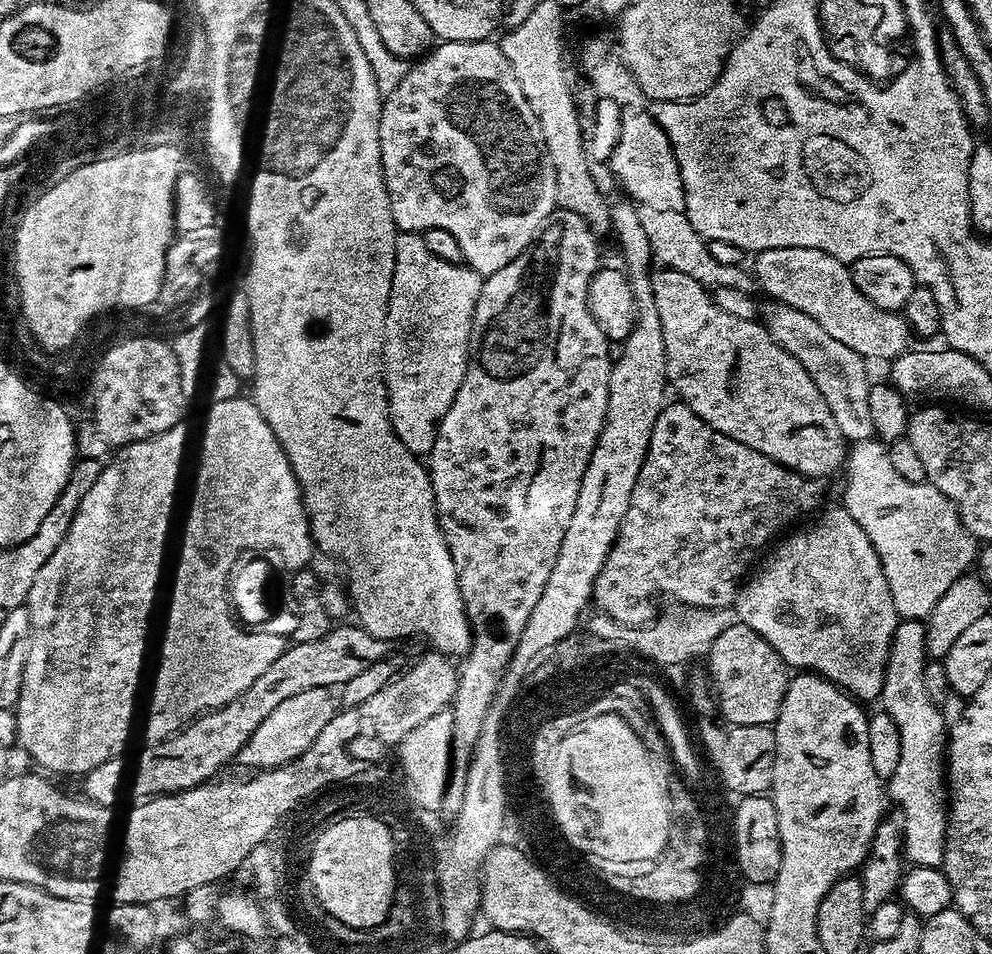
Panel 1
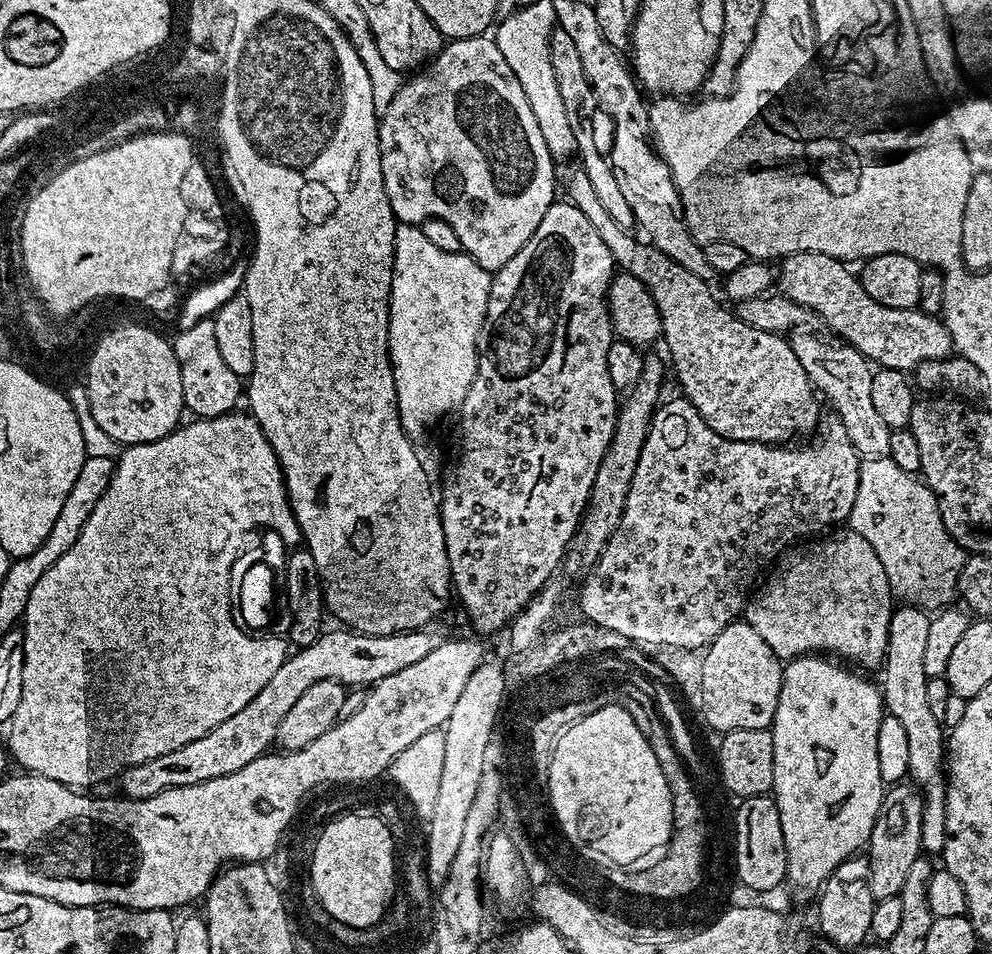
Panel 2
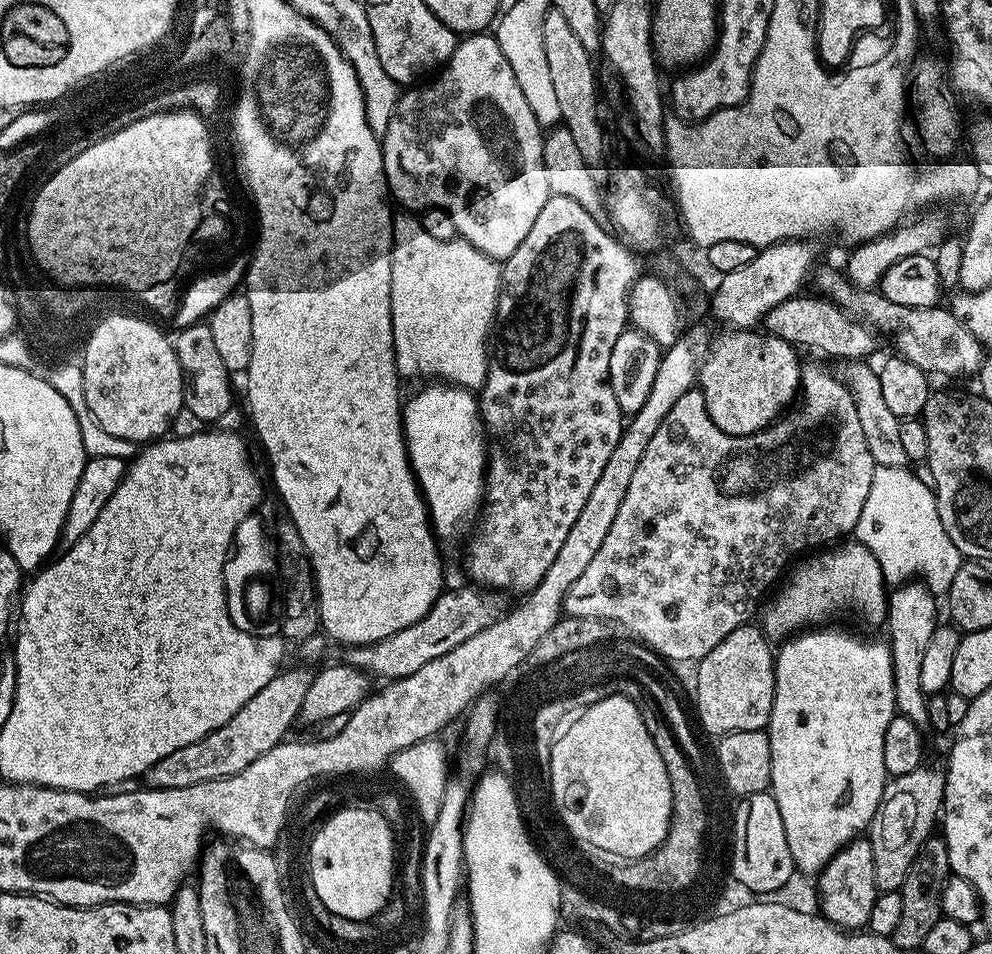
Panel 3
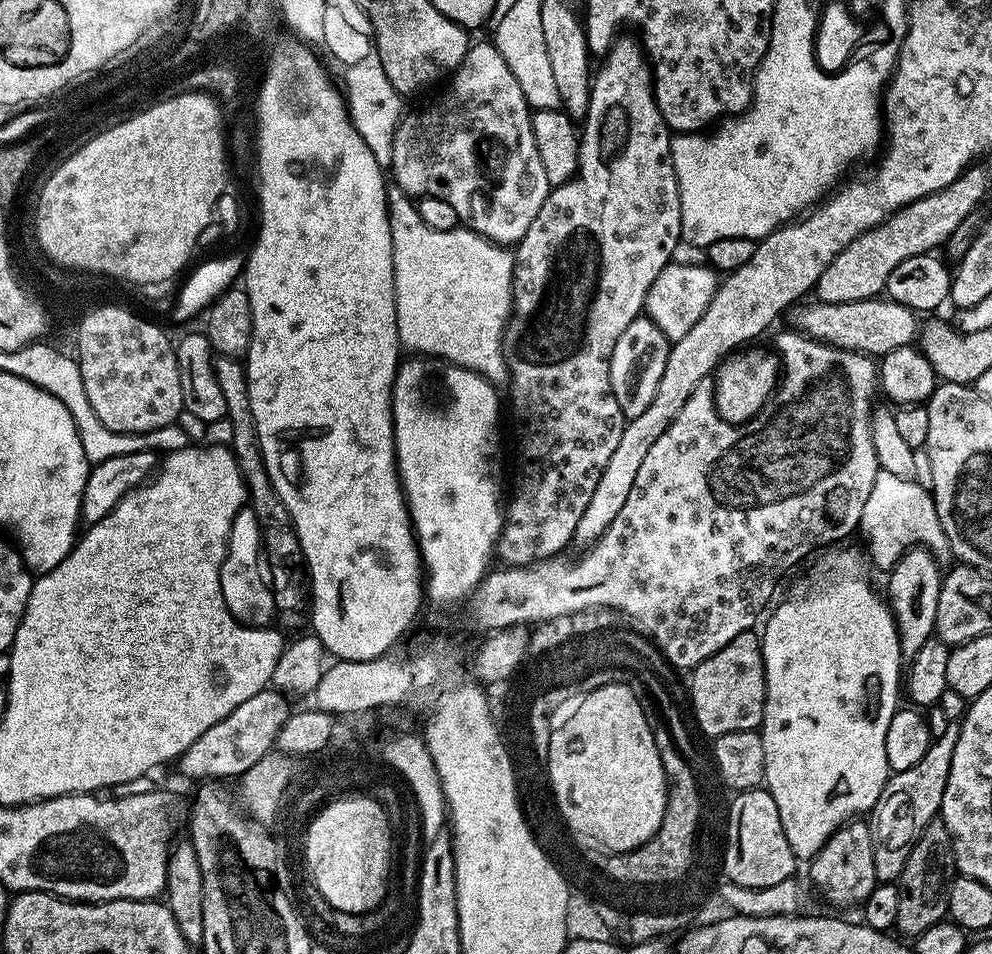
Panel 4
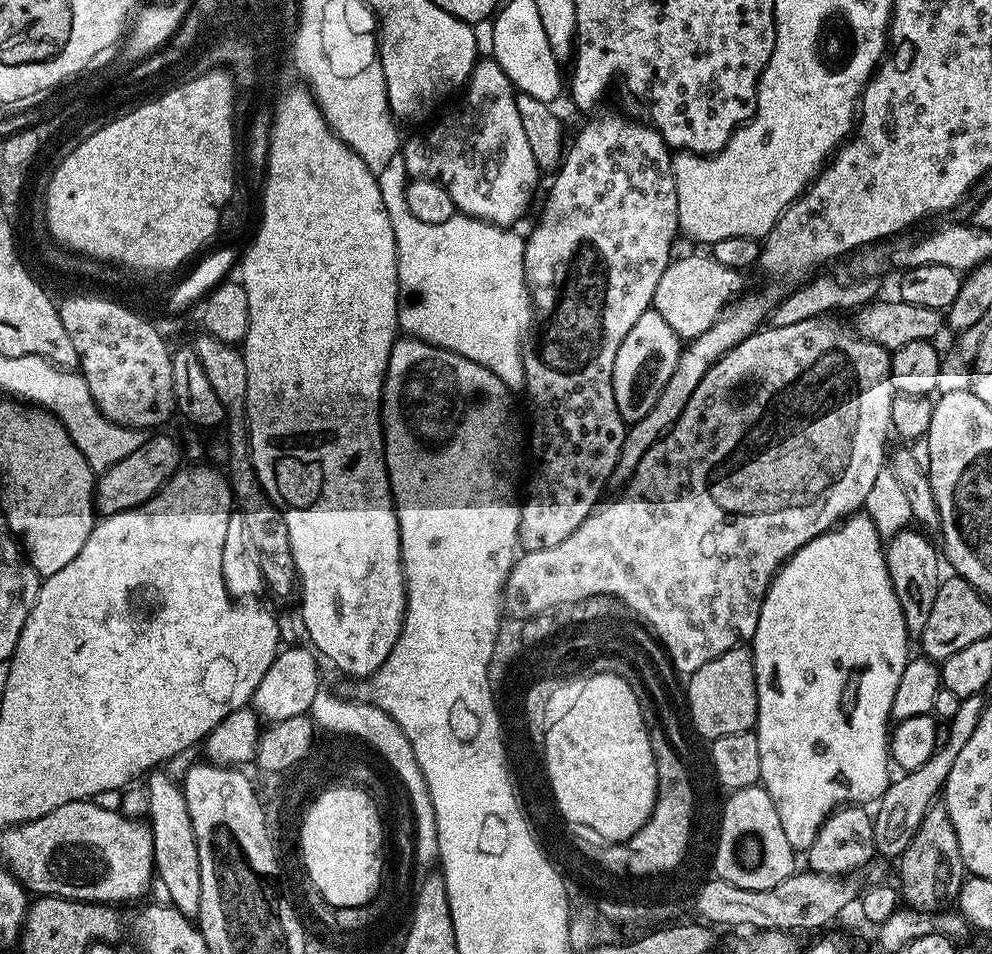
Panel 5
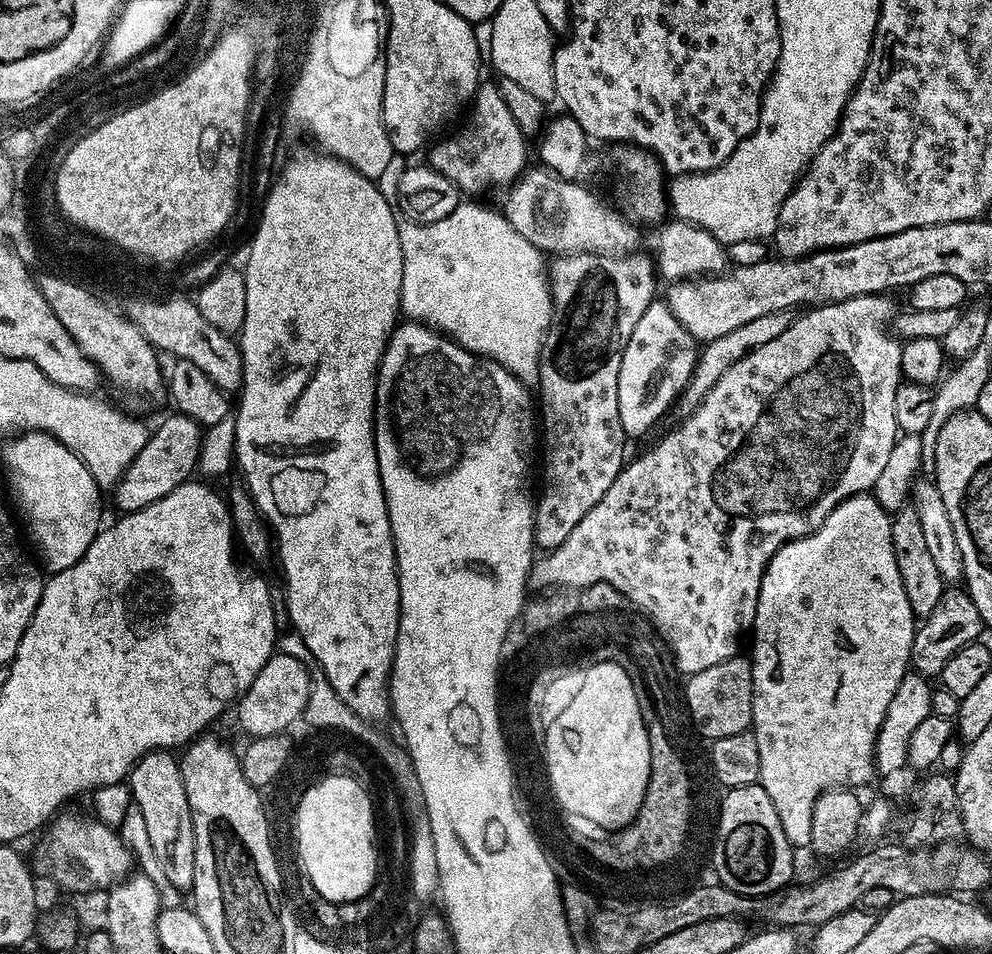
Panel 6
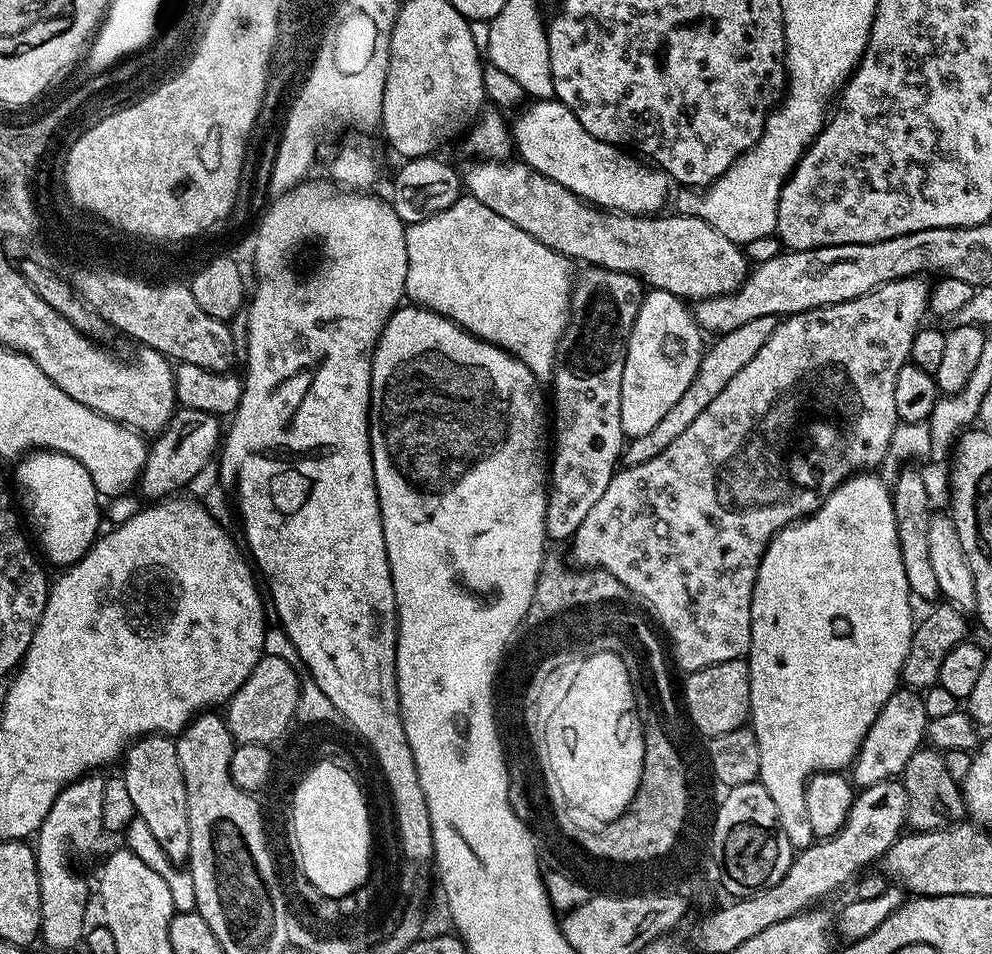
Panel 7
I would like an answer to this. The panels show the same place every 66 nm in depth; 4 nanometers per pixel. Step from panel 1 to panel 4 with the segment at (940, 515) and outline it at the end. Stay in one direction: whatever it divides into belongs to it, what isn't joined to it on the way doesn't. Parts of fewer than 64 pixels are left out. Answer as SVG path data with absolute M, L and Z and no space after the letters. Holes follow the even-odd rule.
M882 470L874 478L870 498L866 498L858 532L859 535L864 535L864 540L868 543L867 559L884 570L891 570L908 549L917 546L928 549L937 561L949 559L948 539L942 530L941 519L938 518L936 501L925 485L923 488L916 483L915 479L898 478L898 474Z

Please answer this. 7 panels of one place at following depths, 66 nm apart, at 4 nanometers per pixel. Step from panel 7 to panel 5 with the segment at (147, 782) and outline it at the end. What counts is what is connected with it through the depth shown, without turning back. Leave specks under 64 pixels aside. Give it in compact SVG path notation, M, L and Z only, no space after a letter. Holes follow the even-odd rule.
M164 770L147 773L147 780L146 816L150 821L154 842L155 879L168 887L172 907L188 920L195 921L202 906L202 866L198 862L198 842L194 834L194 822L186 806L184 789L177 781L175 784Z

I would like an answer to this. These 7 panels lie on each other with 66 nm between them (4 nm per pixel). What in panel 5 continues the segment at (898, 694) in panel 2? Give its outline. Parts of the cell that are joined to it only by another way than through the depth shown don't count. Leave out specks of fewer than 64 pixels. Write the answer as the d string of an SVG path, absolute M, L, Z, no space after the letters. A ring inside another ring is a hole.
M909 526L897 536L887 541L884 557L888 563L890 580L898 594L902 612L906 618L909 633L919 634L926 630L926 621L930 619L930 610L934 607L934 597L942 579L940 560L936 557L936 548L923 536L923 531L915 532Z

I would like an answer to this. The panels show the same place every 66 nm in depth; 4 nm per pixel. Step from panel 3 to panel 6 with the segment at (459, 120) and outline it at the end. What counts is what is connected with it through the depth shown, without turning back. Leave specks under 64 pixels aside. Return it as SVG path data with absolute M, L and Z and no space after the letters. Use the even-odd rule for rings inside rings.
M481 83L471 101L471 108L468 121L453 136L445 140L437 139L427 149L427 163L434 170L446 174L446 178L450 178L450 182L454 182L461 193L503 189L516 181L529 163L528 148L524 145L527 144L526 137L522 130L518 130L518 122L514 122L506 102L502 102L499 83Z

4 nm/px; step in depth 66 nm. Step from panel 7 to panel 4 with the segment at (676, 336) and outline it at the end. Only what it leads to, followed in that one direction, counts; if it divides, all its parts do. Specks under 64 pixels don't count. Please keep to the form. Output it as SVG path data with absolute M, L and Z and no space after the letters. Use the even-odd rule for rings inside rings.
M641 314L622 330L622 338L614 342L614 354L610 358L610 386L614 398L618 398L618 406L622 410L625 421L638 418L646 406L650 406L650 398L654 398L654 390L658 390L658 382L662 382L662 370L666 370L666 358L670 341L658 330L658 326Z

